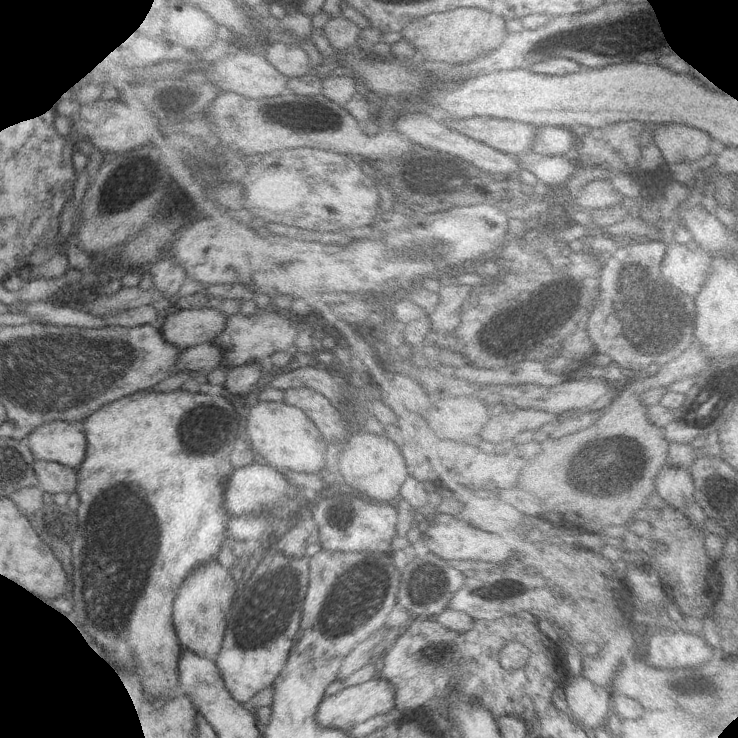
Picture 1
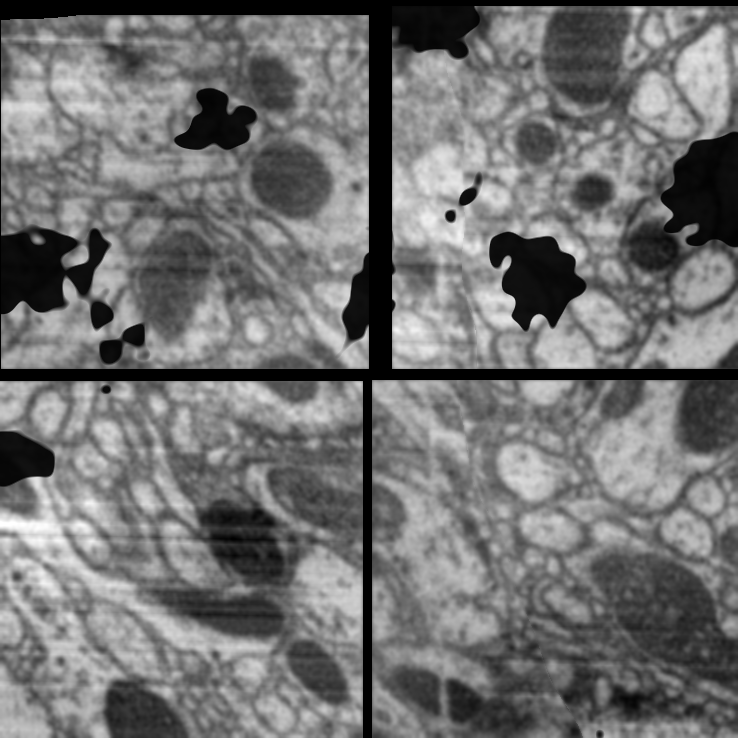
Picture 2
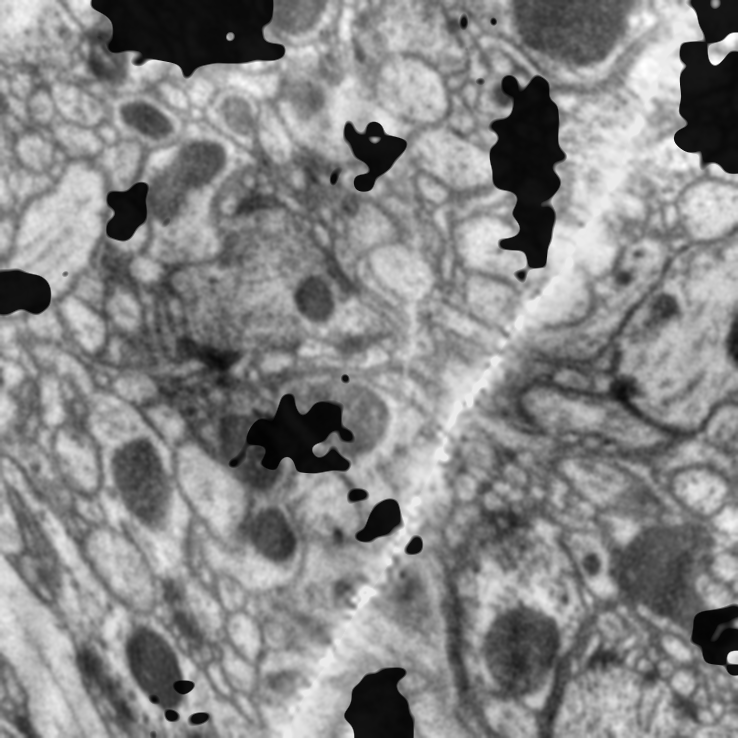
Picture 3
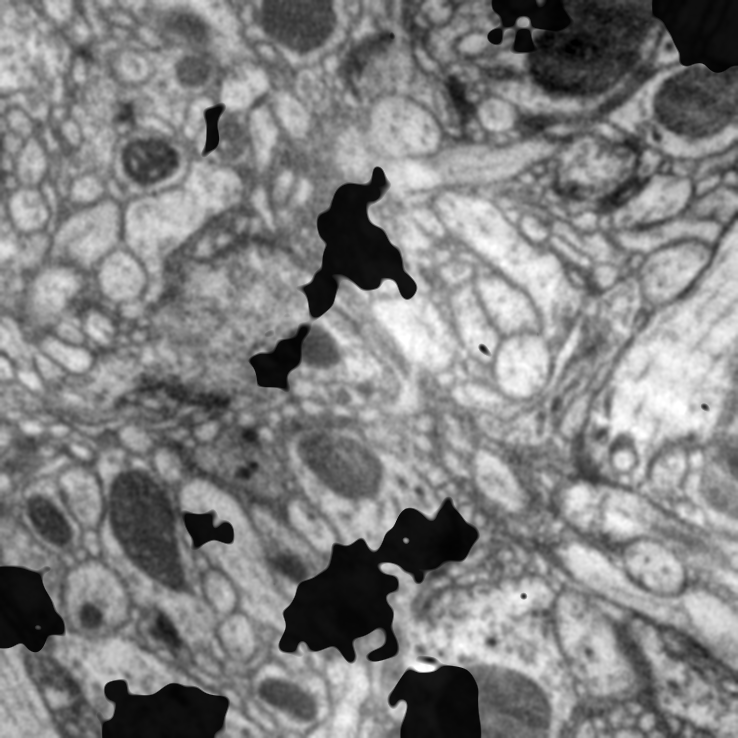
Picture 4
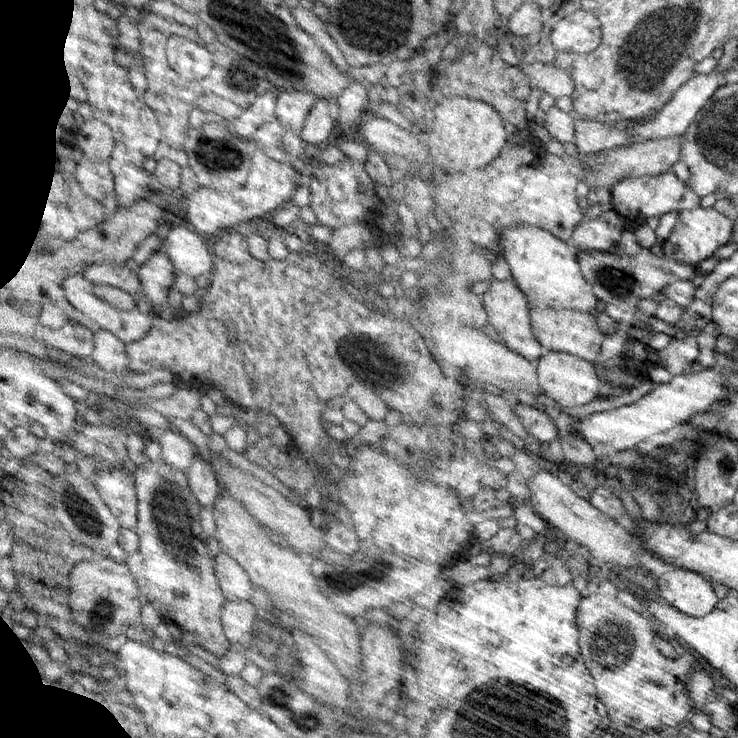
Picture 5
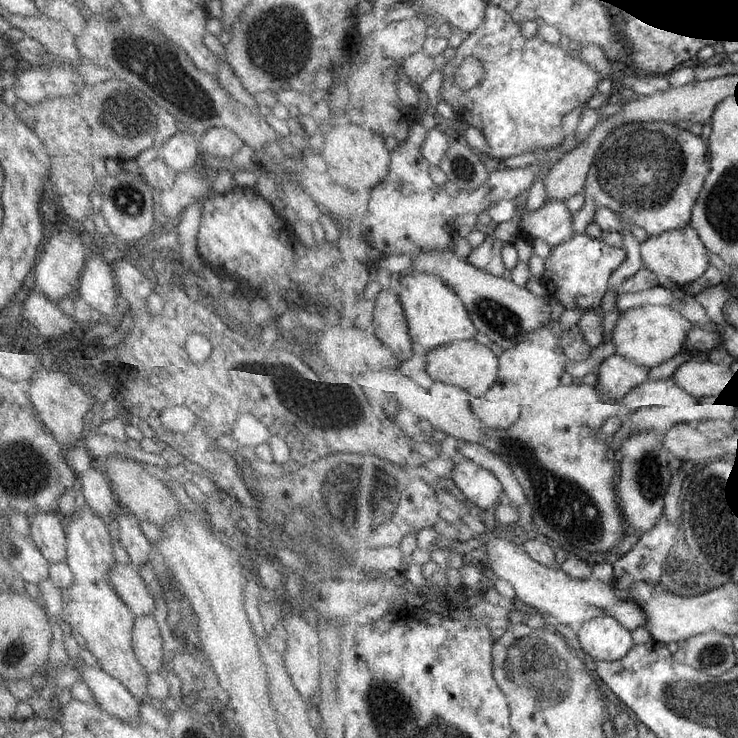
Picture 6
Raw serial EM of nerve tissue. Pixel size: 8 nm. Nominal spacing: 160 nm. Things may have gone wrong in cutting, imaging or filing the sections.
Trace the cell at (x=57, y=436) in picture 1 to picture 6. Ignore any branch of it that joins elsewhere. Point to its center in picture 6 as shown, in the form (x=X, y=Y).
(x=606, y=639)

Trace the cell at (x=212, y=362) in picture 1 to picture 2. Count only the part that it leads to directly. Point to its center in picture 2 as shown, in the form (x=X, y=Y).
(x=599, y=507)

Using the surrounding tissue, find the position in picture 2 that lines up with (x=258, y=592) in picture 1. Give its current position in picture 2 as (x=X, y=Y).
(x=653, y=269)

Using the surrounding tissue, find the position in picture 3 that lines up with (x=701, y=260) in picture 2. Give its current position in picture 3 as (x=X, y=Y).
(x=711, y=203)

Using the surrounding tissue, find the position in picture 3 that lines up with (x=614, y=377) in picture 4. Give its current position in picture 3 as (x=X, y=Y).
(x=666, y=306)

